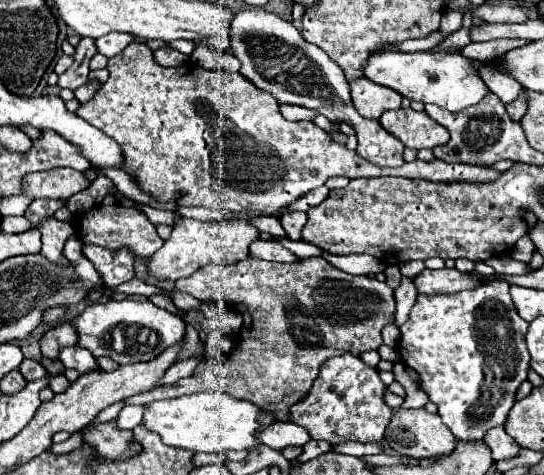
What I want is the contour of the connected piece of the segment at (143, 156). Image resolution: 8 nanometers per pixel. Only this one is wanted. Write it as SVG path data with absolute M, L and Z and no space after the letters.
M138 41L108 59L106 69L110 71L108 81L76 113L120 145L128 165L132 165L124 171L154 199L272 213L324 185L334 175L348 179L400 175L442 183L484 183L500 177L500 171L494 169L438 159L430 163L416 159L396 169L372 165L356 151L328 141L328 135L314 123L286 121L278 103L240 73L208 71L192 61L168 69L158 65L152 51Z

